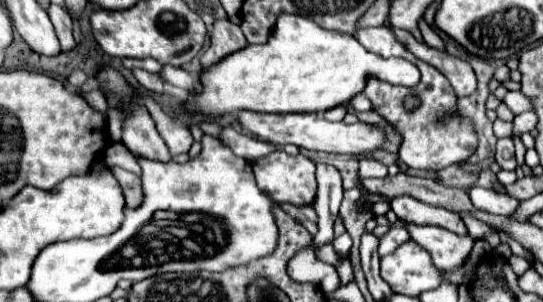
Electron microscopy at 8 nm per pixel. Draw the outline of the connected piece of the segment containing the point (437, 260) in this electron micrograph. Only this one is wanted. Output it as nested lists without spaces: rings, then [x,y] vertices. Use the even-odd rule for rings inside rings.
[[[409,225],[407,231],[411,233],[411,239],[415,243],[419,243],[431,255],[433,265],[443,273],[459,271],[475,243],[475,239],[469,235],[461,237],[461,235],[449,233],[441,227]]]

